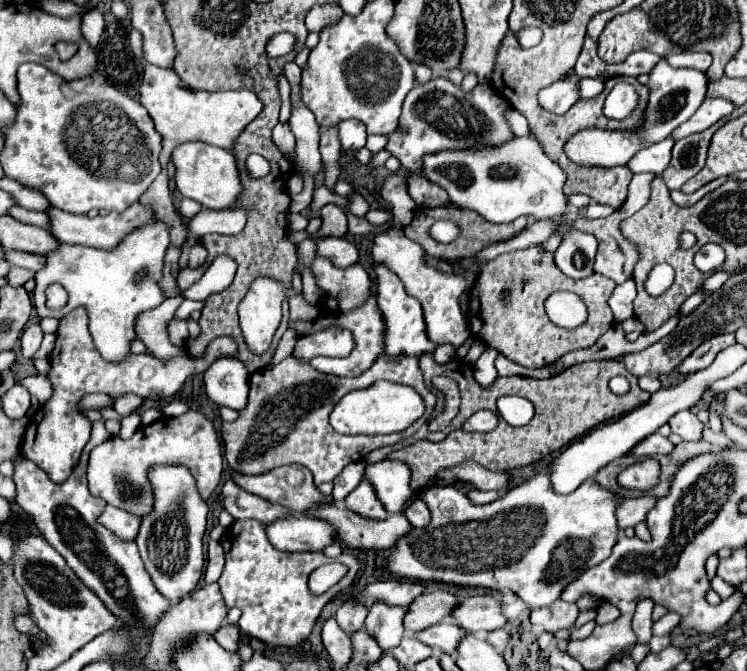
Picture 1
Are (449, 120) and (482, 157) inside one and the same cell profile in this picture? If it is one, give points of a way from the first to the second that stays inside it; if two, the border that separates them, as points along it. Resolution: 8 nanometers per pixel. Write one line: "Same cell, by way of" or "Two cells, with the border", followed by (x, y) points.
Two cells, with the border (421, 171), (421, 167), (423, 166), (422, 160), (425, 155), (441, 152), (447, 149), (468, 149), (471, 147), (500, 145), (515, 137)

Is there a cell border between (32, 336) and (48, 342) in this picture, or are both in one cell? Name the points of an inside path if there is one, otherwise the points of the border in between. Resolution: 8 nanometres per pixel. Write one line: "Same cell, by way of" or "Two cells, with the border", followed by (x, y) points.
Two cells, with the border (32, 359), (33, 355), (35, 355), (35, 353), (40, 349), (45, 333)

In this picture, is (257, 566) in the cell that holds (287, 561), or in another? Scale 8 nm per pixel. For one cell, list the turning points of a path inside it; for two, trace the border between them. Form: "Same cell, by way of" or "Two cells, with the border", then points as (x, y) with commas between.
Same cell, by way of (273, 568)

